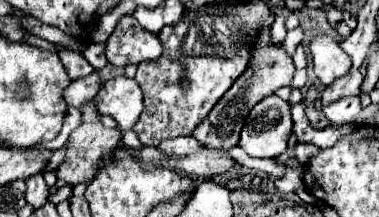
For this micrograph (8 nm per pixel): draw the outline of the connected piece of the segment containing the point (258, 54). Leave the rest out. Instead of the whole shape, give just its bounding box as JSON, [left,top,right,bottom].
[194,28,296,148]

